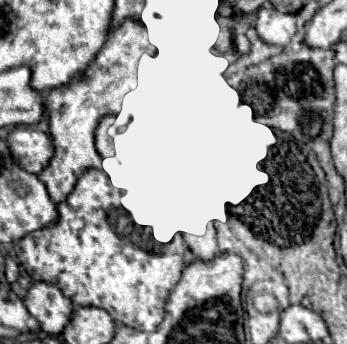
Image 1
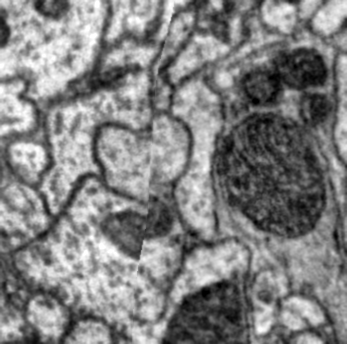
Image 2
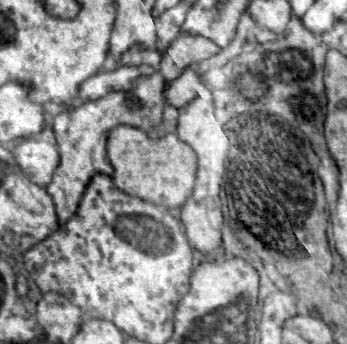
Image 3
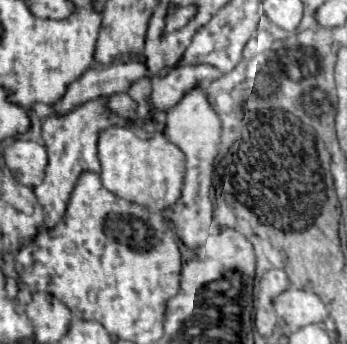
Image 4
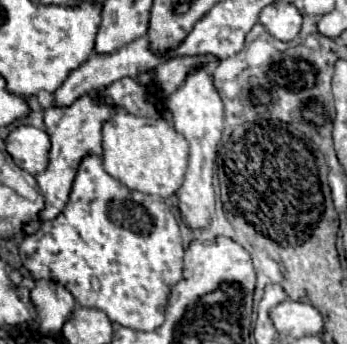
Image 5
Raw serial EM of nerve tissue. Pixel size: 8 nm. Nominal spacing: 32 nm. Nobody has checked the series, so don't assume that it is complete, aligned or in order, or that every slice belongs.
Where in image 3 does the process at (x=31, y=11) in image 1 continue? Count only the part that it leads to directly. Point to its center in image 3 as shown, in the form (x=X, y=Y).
(x=14, y=41)

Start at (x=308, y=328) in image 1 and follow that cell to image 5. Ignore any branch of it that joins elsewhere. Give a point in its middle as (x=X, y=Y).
(x=295, y=320)

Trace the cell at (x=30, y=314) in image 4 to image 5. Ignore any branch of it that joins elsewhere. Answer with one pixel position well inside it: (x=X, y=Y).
(x=54, y=304)

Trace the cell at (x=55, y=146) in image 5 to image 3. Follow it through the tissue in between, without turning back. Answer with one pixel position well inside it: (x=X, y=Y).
(x=81, y=132)

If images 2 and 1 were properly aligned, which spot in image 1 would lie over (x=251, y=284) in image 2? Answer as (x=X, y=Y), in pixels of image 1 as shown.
(x=249, y=295)

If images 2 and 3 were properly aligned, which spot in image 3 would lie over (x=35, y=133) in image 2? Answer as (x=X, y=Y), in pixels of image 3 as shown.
(x=45, y=134)

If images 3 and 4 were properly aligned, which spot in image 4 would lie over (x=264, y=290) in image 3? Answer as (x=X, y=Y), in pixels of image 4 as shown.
(x=259, y=265)

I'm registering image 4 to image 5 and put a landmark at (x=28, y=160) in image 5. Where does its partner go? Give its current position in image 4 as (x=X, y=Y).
(x=25, y=173)

